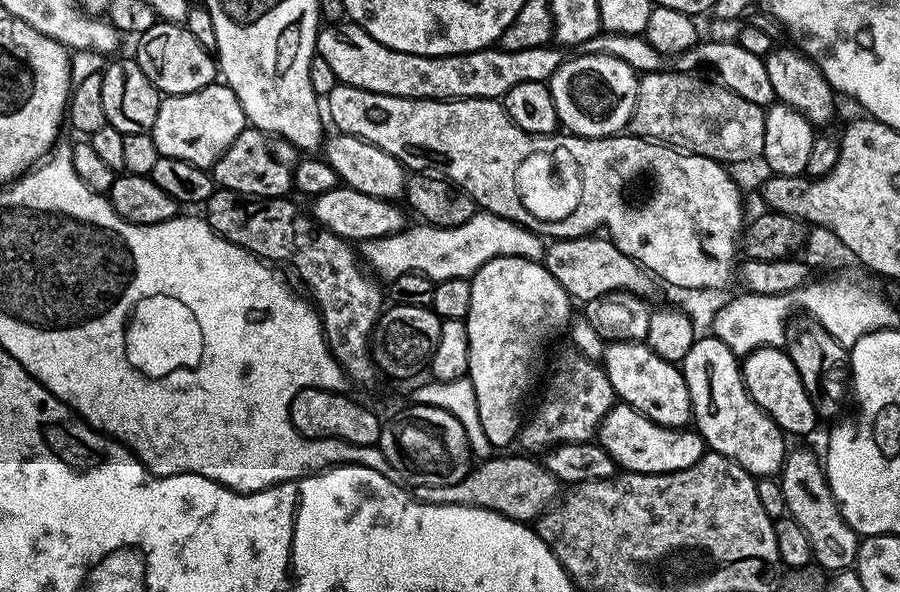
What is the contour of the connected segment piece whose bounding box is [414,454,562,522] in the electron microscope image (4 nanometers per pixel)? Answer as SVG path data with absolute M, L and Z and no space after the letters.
M496 454L491 458L481 459L468 471L466 478L462 478L457 484L417 484L414 495L424 504L457 504L471 508L485 508L511 520L535 521L557 503L562 485L555 476L548 473L543 463L531 455L504 455L508 454Z

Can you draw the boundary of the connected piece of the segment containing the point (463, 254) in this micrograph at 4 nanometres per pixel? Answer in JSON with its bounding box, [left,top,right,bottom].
[363,210,546,282]

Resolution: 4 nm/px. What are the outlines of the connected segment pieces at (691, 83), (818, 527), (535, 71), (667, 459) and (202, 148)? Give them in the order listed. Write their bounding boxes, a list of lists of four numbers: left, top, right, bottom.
[[627,70,766,166],[778,448,861,574],[316,22,566,100],[598,402,706,476],[151,82,245,170]]

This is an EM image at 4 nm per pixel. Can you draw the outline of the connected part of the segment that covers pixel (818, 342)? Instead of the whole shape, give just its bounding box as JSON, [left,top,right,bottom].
[786,322,850,421]

